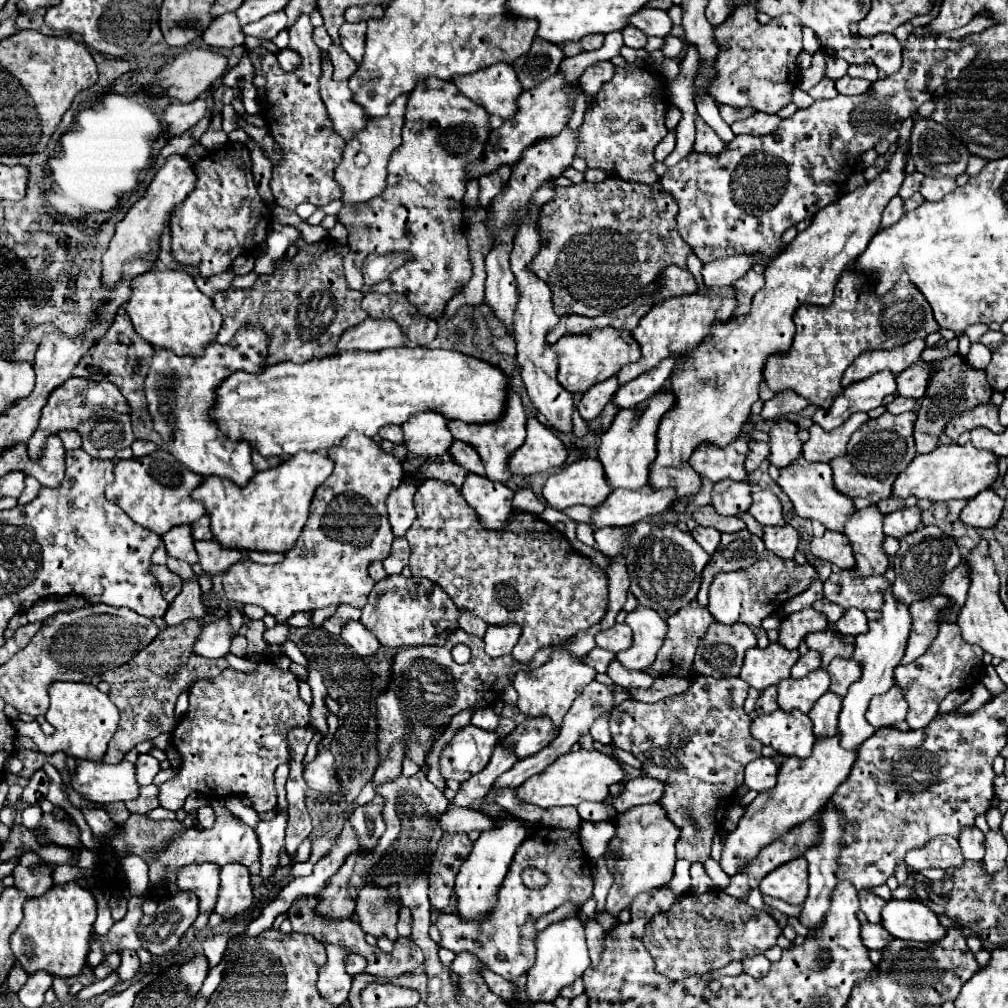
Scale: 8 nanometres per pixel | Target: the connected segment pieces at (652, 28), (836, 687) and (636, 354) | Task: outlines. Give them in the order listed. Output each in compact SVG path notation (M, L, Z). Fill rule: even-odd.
M652 8L640 10L640 14L632 16L630 24L640 28L646 36L658 36L658 38L666 38L672 30L672 20L668 18L668 14L664 10L652 10Z
M834 658L828 664L828 674L832 680L830 690L844 696L846 690L850 688L850 684L862 676L862 664L852 658Z
M612 326L588 330L582 334L566 334L552 348L558 356L558 382L572 394L584 394L596 382L604 382L616 376L622 366L640 358L640 346L632 338L632 332L616 330Z

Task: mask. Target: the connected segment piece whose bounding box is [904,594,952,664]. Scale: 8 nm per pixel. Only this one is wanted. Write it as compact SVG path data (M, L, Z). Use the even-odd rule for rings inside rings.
M936 594L936 596L910 604L910 614L912 614L914 626L912 626L912 634L908 638L908 650L904 654L904 664L914 662L918 656L924 654L924 650L928 650L930 642L938 634L940 612L948 606L952 606L952 602L950 602L950 598L944 598L942 594Z

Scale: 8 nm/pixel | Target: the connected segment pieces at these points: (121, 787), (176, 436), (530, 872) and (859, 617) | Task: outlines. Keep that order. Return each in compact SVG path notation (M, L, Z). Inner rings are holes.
M90 760L78 762L72 786L84 798L100 804L126 802L138 798L140 794L140 784L136 782L136 768L128 760L122 760L116 766Z
M246 324L228 344L210 342L202 356L176 356L172 350L154 348L150 360L150 374L144 380L144 394L154 430L162 436L164 448L180 460L186 468L202 476L222 476L238 486L244 486L254 476L250 462L250 444L234 442L214 424L210 408L216 406L218 386L236 370L260 374L268 356L268 334L262 326ZM164 408L168 412L164 412Z
M526 868L526 870L522 872L522 880L524 880L524 884L526 884L528 888L538 890L540 886L544 886L546 876L544 876L544 872L540 872L540 870L536 870L536 868Z
M848 608L844 612L844 616L836 622L836 630L844 636L858 636L864 634L868 630L868 620L866 614L862 610L856 608Z

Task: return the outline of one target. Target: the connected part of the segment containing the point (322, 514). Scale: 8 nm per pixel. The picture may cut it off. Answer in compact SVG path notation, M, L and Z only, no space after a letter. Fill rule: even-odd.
M356 432L344 436L340 444L336 448L332 446L332 450L326 450L326 454L332 456L336 466L330 478L324 482L324 486L316 490L310 504L310 518L300 538L296 540L296 546L284 552L284 560L274 566L256 564L252 560L244 560L244 562L240 560L234 566L230 566L222 576L224 596L230 602L262 606L278 622L288 620L288 616L292 616L294 612L310 612L332 604L334 606L350 604L360 610L368 604L366 598L374 586L374 580L368 576L368 566L374 560L384 560L390 554L390 544L394 540L386 516L386 498L390 490L398 488L404 478L402 462L382 452L382 448L372 438Z

